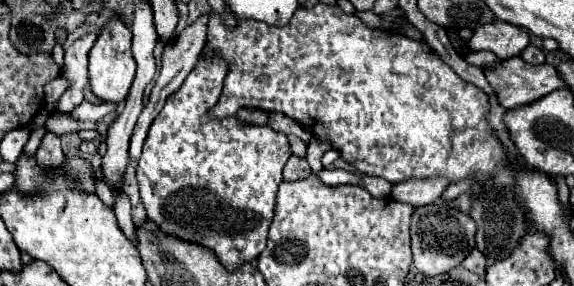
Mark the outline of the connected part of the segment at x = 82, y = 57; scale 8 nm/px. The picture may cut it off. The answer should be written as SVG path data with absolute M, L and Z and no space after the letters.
M88 33L82 39L74 41L66 49L66 63L62 69L62 77L68 81L68 89L62 95L56 111L70 113L76 105L84 101L84 87L88 85L88 51L96 41L96 33Z

